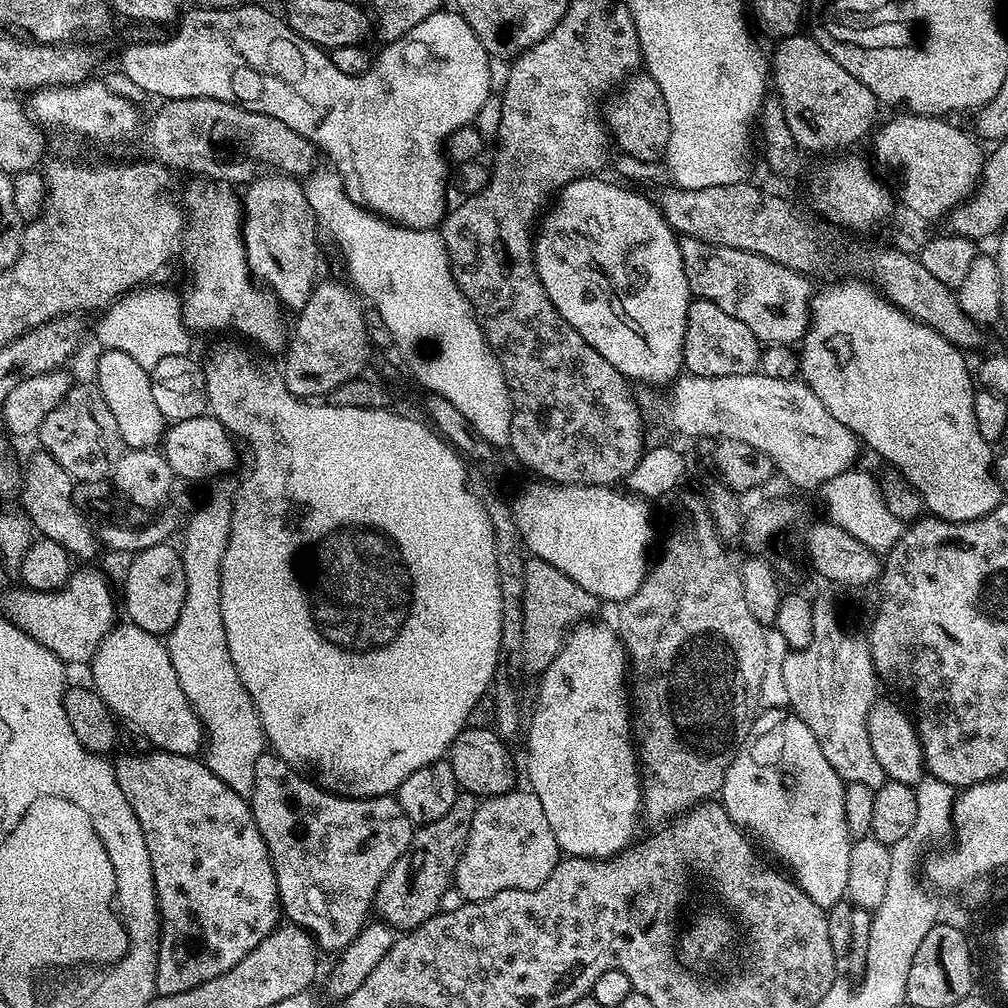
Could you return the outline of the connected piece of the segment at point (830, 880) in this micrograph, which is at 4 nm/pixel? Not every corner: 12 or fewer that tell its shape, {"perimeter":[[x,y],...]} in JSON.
{"perimeter":[[764,708],[719,795],[819,908],[845,899],[844,786]]}

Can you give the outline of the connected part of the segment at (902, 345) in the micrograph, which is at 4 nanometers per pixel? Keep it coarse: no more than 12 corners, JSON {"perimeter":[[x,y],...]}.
{"perimeter":[[868,282],[799,375],[950,522],[1002,503],[965,353]]}

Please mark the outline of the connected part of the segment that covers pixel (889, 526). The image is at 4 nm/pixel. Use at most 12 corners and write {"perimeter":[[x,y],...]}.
{"perimeter":[[868,472],[830,478],[818,496],[827,519],[887,554],[906,524]]}

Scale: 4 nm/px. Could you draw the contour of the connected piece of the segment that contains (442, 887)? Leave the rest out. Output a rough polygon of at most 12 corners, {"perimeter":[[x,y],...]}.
{"perimeter":[[477,797],[413,831],[376,891],[401,933],[440,911],[470,838]]}

